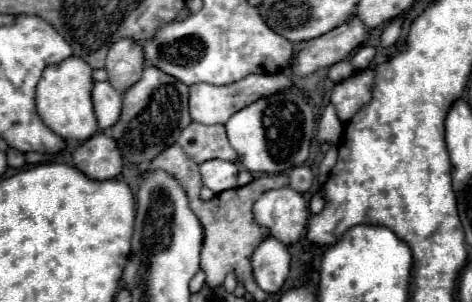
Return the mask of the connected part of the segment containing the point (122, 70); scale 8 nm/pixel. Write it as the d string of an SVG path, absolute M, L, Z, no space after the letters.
M130 39L116 41L108 51L104 69L108 73L108 83L114 85L114 89L118 91L126 91L142 77L144 71L142 47Z

